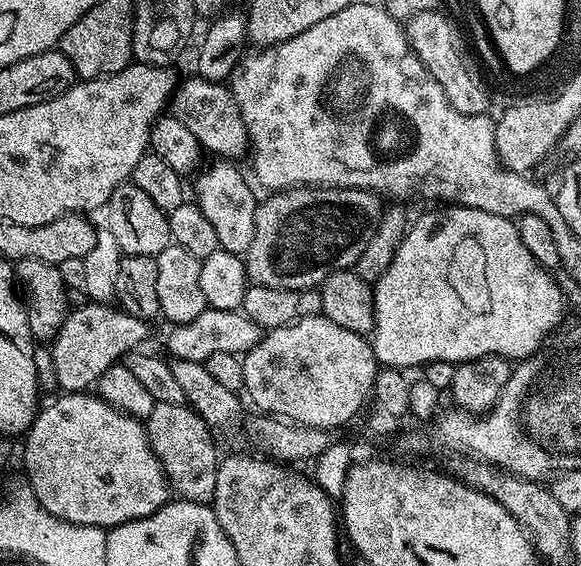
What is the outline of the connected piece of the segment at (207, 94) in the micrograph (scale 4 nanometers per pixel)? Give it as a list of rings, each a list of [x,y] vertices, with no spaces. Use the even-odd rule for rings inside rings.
[[[190,75],[186,81],[184,78],[173,91],[171,116],[185,124],[206,154],[214,153],[212,156],[217,159],[238,159],[244,153],[246,156],[249,149],[247,127],[228,84],[204,81],[196,75]]]

